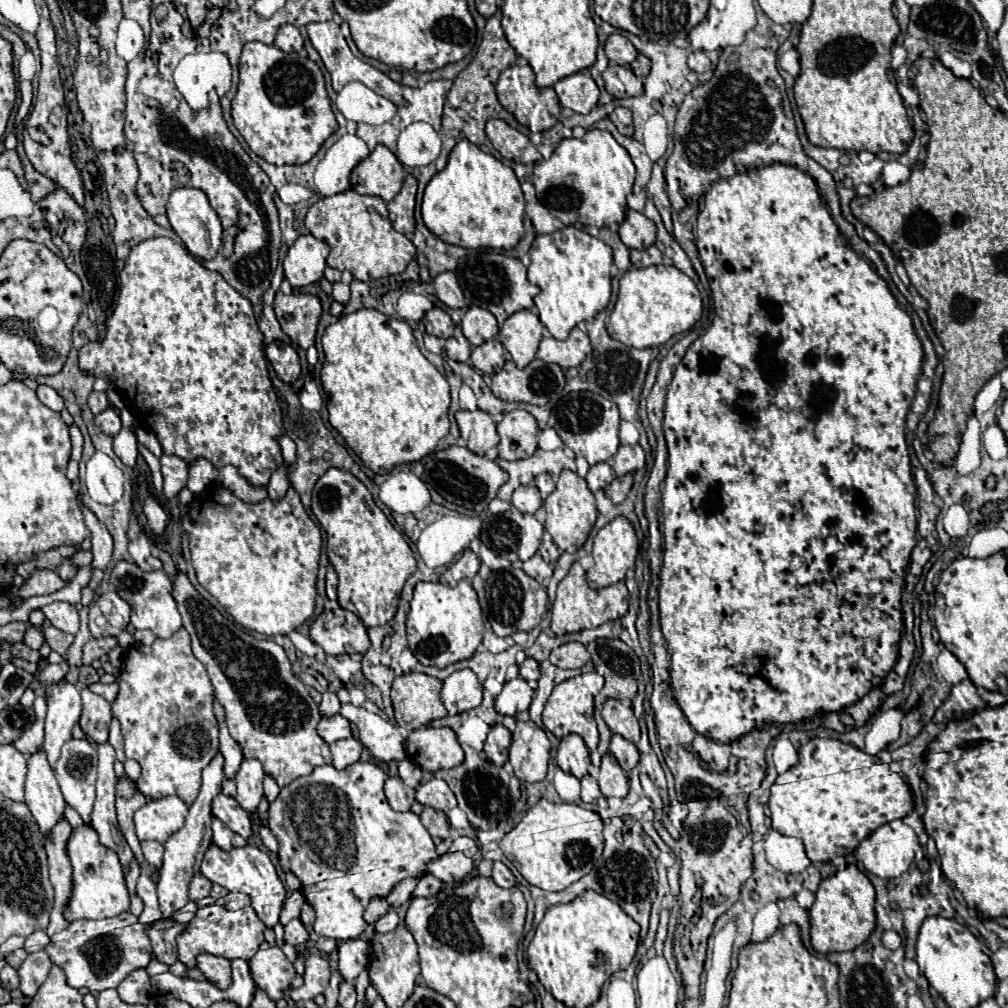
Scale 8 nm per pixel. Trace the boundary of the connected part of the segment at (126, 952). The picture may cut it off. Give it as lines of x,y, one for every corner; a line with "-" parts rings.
124,911
118,917
100,921
72,921
64,931
56,933
50,939
50,943
46,945
46,953
50,955
52,963
66,973
70,987
104,991
110,987
118,987
118,983
134,969
146,967
152,959
152,945
146,935
146,927
138,923
138,917
130,911

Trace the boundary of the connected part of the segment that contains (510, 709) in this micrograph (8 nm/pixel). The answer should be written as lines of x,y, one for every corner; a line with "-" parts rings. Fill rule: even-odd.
516,677
516,679
508,681
504,685
502,693
496,697
496,711
500,715
516,717
518,713
528,711
530,703
532,703
532,695
534,695
534,691
530,689
530,685
522,677

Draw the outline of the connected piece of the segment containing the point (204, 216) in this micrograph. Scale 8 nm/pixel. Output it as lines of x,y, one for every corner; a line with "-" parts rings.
194,187
174,189
170,195
170,201
166,205
166,215
168,215
172,229
182,239
182,243
186,245
186,249
192,257
202,259
202,261
216,257
218,249
222,247
222,223
220,223
216,211
210,207
204,191
194,189

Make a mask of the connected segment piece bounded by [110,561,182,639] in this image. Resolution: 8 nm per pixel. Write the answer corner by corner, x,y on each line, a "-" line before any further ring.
120,561
120,565
116,565
112,569
110,585
116,587
120,597
124,597
132,605
132,619
130,619
130,623
136,629
150,629
156,637
166,639
166,637
174,635
182,627
180,613
176,609
174,597
170,595
172,581
168,579
168,575
164,571
150,571
150,573
146,573
138,565
132,565
128,561

